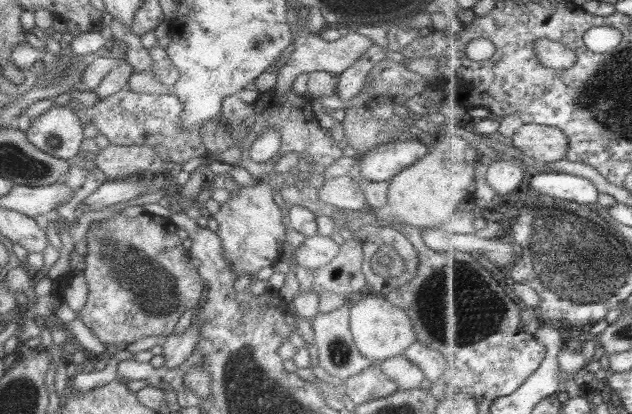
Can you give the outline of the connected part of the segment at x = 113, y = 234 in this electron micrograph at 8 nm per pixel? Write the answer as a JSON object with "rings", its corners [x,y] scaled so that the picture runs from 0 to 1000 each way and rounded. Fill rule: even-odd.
{"rings":[[[180,514],[177,524],[139,543],[130,655],[136,674],[138,720],[120,756],[120,768],[139,790],[163,833],[203,833],[229,812],[271,809],[285,761],[313,732],[324,684],[301,635],[297,609],[288,597],[288,580],[278,570],[278,553],[269,527],[234,514],[214,524]]]}

